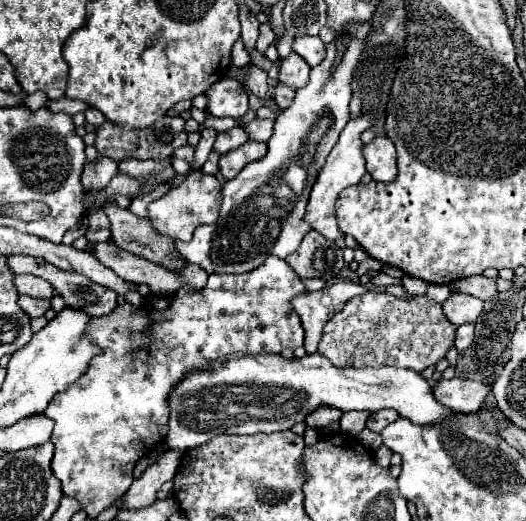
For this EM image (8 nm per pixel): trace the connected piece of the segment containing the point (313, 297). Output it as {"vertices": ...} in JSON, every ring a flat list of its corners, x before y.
{"vertices":[[335,282,317,292,305,292,291,300,293,310,299,314,303,330,305,330,305,350,307,354,317,352,317,344,321,340,321,328,335,312,339,312,345,300,359,296,365,292,361,284,351,282]]}

